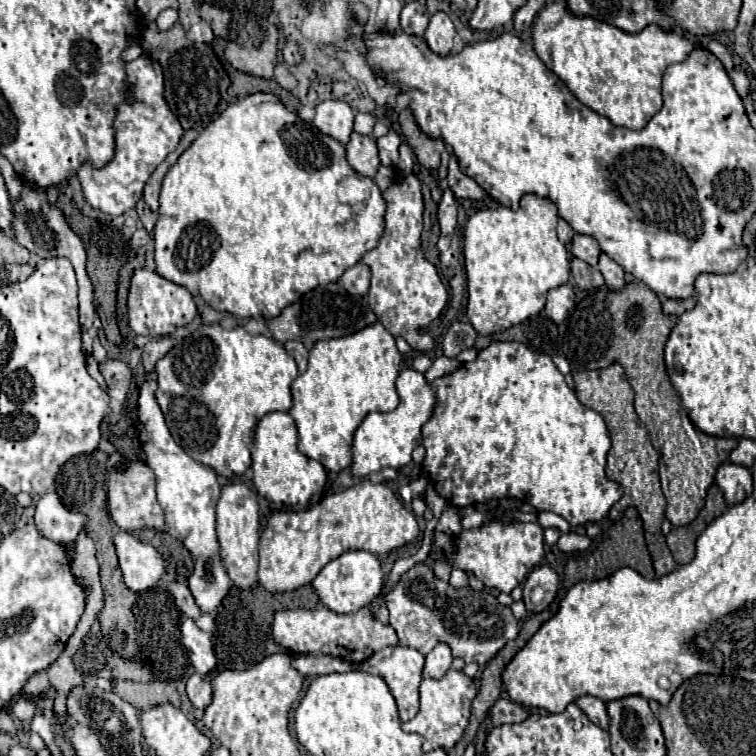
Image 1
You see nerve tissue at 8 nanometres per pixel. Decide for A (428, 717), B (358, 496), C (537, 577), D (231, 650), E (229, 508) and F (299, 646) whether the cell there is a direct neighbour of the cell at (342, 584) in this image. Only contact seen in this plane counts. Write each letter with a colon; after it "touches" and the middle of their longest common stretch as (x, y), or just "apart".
A: apart
B: touches (346, 552)
C: apart
D: touches (316, 593)
E: apart
F: touches (342, 613)

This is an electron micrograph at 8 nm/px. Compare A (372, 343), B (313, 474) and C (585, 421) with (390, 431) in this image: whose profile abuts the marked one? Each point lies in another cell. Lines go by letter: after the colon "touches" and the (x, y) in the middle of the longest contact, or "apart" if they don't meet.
A: touches (374, 411)
B: apart
C: touches (431, 411)

